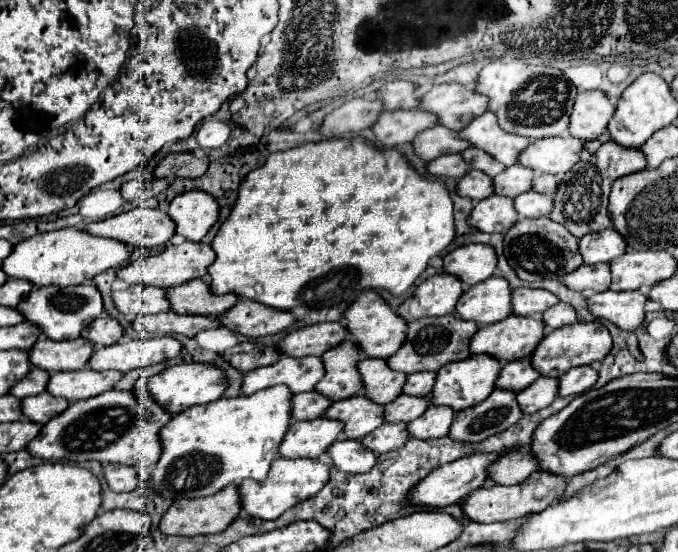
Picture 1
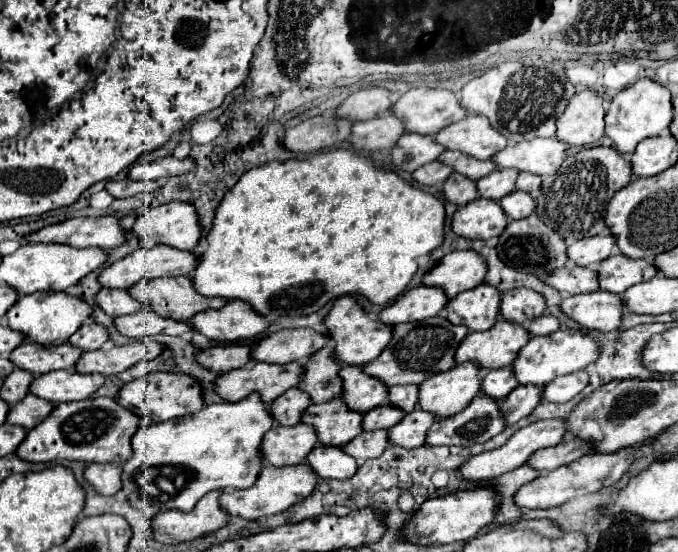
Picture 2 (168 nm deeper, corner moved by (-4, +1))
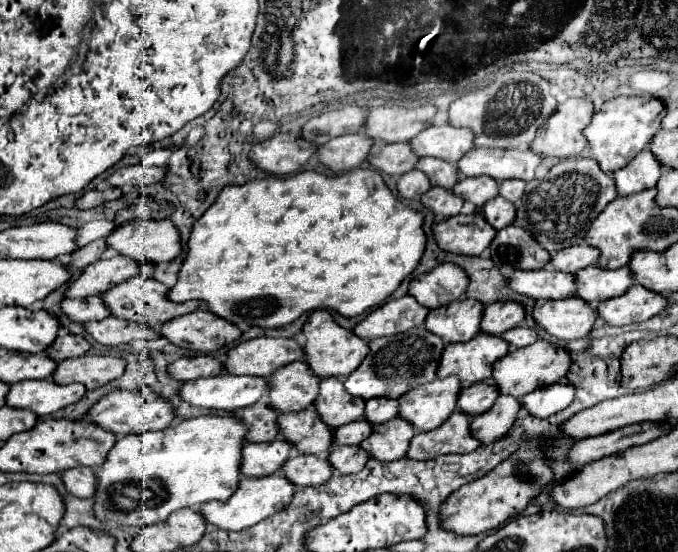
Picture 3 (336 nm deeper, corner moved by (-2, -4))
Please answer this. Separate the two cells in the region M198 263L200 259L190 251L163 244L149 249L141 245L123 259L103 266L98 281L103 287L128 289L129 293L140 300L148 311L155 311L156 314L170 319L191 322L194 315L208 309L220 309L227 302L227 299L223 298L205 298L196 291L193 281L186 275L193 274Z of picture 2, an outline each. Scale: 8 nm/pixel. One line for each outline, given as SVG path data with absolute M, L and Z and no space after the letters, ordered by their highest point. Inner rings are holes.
M159 244L147 249L142 246L135 249L130 255L116 260L101 268L98 281L103 287L111 289L130 289L142 279L159 279L161 277L179 277L193 274L200 259L190 251L183 251L170 247L170 245Z
M161 277L159 279L142 279L134 287L128 289L135 299L140 300L148 311L155 311L156 314L169 317L170 319L191 322L194 315L200 314L208 309L220 309L226 305L227 299L205 298L196 291L196 286L190 277Z

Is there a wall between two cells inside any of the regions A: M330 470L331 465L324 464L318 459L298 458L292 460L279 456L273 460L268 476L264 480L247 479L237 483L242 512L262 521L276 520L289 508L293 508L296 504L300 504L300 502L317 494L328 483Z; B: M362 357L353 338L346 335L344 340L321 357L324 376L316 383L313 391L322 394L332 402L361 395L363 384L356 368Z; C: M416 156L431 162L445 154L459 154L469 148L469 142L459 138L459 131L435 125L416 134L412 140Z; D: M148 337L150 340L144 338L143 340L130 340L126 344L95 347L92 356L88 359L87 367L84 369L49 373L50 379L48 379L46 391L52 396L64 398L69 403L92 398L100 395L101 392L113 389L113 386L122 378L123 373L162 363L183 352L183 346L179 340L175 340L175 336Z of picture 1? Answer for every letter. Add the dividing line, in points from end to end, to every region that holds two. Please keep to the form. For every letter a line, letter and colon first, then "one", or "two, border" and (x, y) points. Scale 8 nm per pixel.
A: one
B: one
C: one
D: two, border (87, 367), (96, 370), (115, 369), (122, 373)

